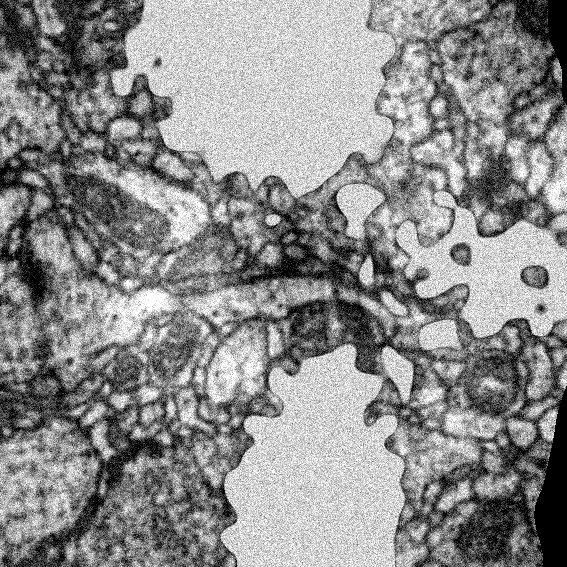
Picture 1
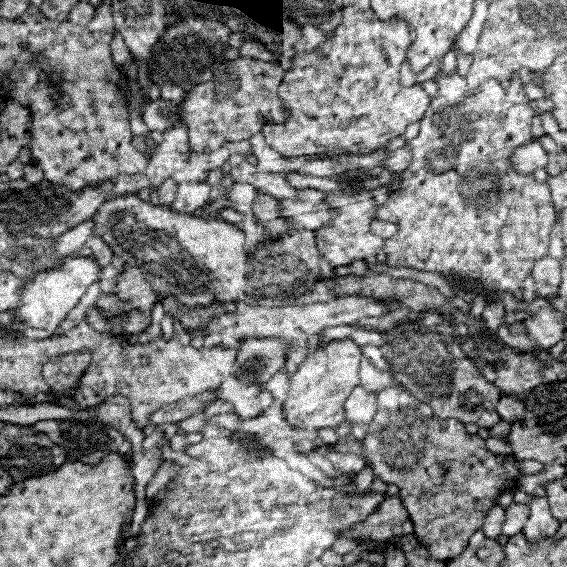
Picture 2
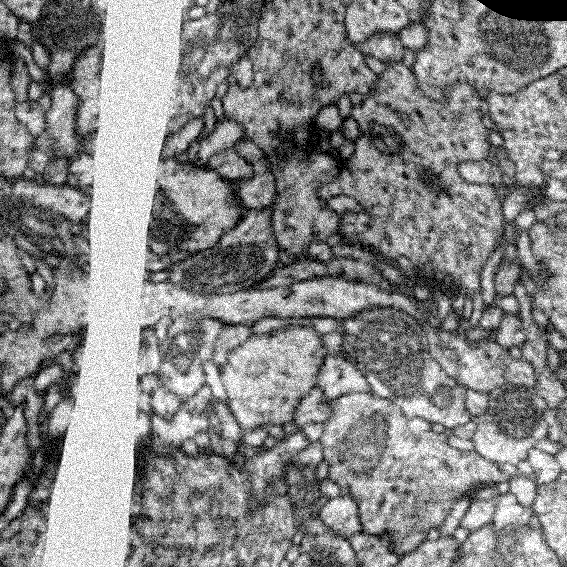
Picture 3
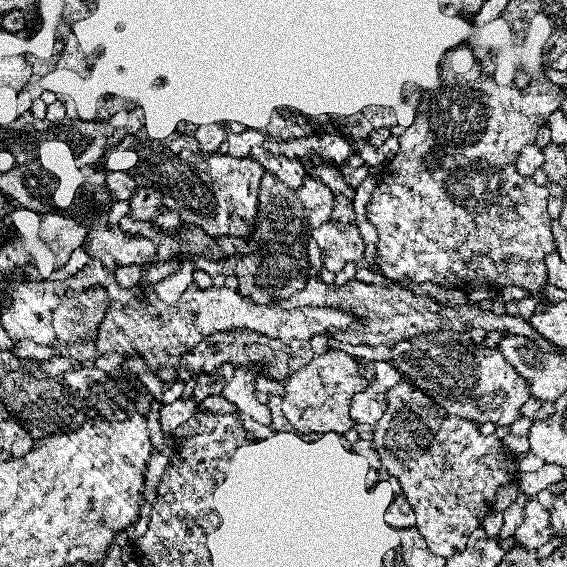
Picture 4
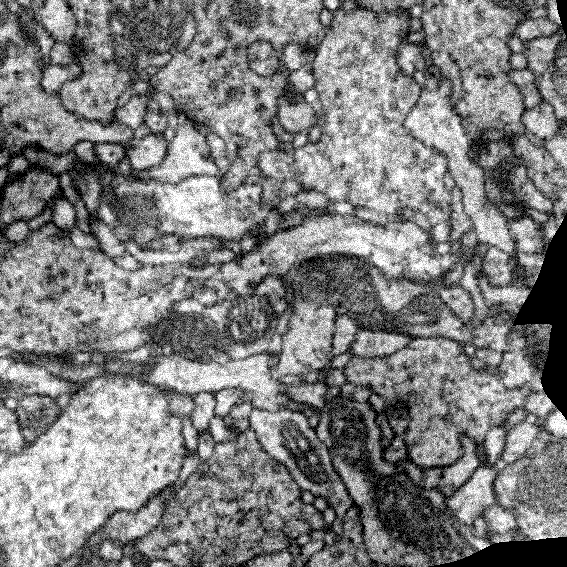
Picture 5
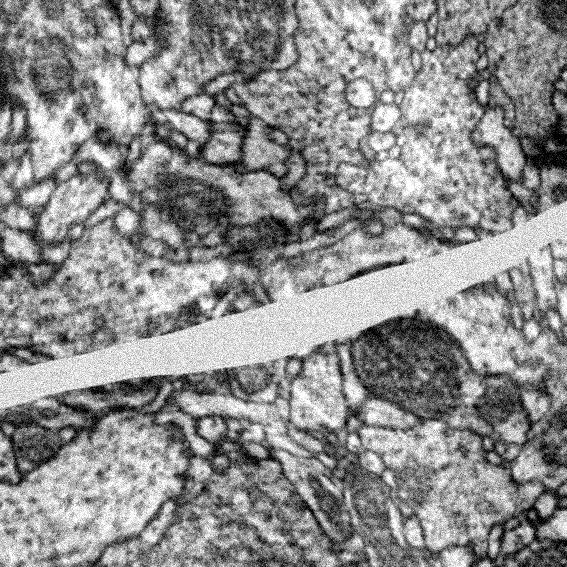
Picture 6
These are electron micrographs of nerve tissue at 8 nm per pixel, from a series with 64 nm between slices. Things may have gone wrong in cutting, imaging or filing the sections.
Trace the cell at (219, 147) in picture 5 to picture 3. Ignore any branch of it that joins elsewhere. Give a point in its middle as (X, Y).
(232, 265)

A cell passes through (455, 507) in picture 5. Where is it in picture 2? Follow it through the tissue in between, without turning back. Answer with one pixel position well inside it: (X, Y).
(477, 564)

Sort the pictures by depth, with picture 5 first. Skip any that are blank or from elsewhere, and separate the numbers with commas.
5, 6, 1, 3, 2, 4

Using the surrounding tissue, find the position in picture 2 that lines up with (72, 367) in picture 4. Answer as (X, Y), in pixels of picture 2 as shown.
(57, 414)

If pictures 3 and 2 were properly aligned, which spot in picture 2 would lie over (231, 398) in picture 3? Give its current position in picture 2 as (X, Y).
(291, 402)

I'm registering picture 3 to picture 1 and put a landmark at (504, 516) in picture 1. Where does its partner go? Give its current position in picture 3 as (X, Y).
(524, 536)

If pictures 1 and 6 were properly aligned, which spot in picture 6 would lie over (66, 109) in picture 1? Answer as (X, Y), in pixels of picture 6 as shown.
(148, 86)

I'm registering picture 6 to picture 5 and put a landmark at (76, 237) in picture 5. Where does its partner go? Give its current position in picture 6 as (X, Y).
(129, 237)

